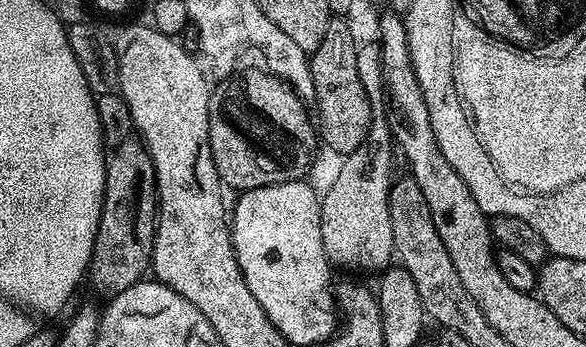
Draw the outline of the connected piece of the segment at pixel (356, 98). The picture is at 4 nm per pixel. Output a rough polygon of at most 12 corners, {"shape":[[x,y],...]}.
{"shape":[[346,21],[309,56],[321,142],[366,140],[370,104]]}

